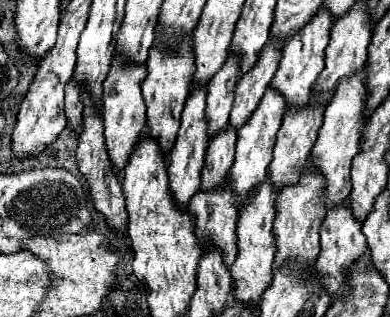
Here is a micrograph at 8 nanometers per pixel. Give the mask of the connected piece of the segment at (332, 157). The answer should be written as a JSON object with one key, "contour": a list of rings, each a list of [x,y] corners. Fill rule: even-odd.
{"contour":[[[367,68],[355,72],[353,76],[343,78],[337,84],[335,96],[331,98],[331,102],[327,104],[325,110],[325,118],[323,118],[323,126],[319,130],[319,138],[313,146],[311,152],[311,160],[315,164],[315,168],[327,178],[327,198],[325,198],[325,206],[331,206],[333,202],[343,200],[345,196],[349,196],[351,192],[351,162],[353,158],[361,152],[361,138],[363,138],[363,130],[369,122],[367,116],[367,86],[365,86],[365,72]]]}

